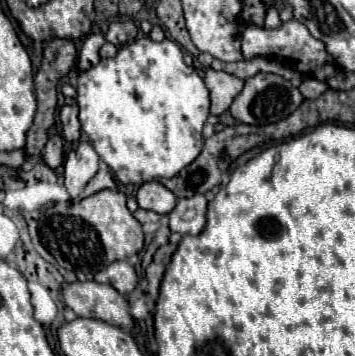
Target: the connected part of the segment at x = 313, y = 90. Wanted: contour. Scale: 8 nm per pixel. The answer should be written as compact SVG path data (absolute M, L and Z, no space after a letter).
M308 78L308 80L304 80L302 84L300 84L300 92L302 92L302 96L304 98L308 98L308 100L314 100L314 98L318 98L322 92L326 92L328 90L328 84L326 82L320 82L320 80L316 80L316 78Z

